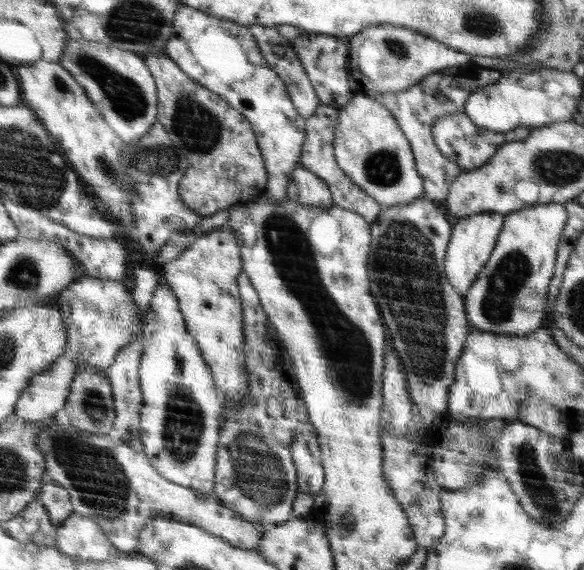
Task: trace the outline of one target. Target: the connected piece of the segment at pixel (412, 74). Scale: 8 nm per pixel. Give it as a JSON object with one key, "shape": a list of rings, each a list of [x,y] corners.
{"shape":[[[382,24],[370,25],[351,36],[351,73],[360,92],[388,94],[402,92],[418,85],[419,81],[440,72],[446,66],[458,66],[470,62],[468,54],[454,50],[436,39],[410,29],[410,27]]]}

